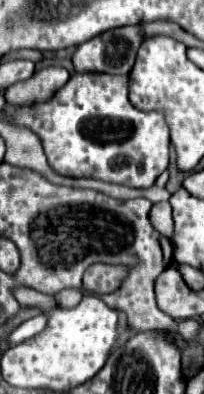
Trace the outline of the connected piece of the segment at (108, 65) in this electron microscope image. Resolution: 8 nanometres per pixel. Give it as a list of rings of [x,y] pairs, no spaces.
[[[144,26],[108,30],[76,48],[74,68],[76,72],[128,74],[134,66],[136,52],[146,38]]]

